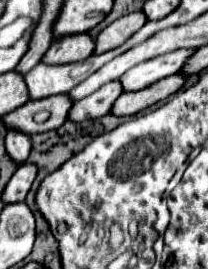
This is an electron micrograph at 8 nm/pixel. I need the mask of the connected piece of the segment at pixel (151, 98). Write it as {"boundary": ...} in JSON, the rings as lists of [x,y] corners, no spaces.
{"boundary":[[[177,72],[177,74],[173,74],[173,76],[169,76],[169,78],[161,80],[161,82],[155,82],[153,86],[147,86],[147,88],[135,90],[135,92],[123,92],[115,100],[111,112],[115,116],[137,114],[137,112],[141,112],[141,110],[165,100],[167,96],[179,92],[181,86],[185,84],[185,80],[187,80],[187,74],[185,72]]]}

